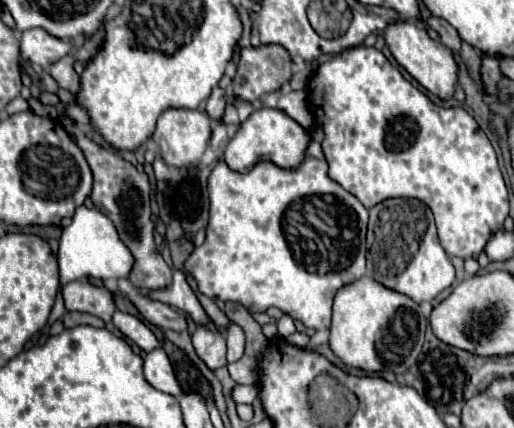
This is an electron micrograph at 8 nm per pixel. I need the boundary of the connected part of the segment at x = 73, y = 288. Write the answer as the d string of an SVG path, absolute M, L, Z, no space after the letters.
M79 280L69 282L61 290L65 308L77 310L77 312L89 312L93 316L99 316L105 322L111 322L111 314L115 310L111 292L107 288L97 288L91 284L83 284Z

